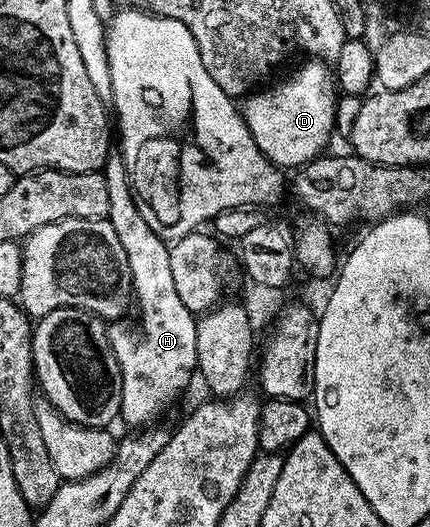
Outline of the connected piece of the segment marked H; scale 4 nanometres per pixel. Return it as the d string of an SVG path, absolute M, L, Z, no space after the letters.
M112 153L106 159L104 168L108 199L110 201L109 221L128 253L128 269L132 273L134 303L142 318L142 336L139 339L113 340L114 356L124 376L122 381L121 418L134 423L138 415L154 415L169 399L178 395L178 390L195 374L196 357L196 315L189 311L176 293L172 281L172 261L167 240L152 233L152 225L144 221L140 209L136 209L134 194L126 176L126 166L121 154Z

